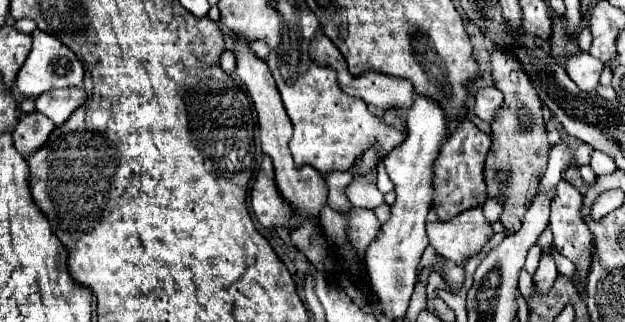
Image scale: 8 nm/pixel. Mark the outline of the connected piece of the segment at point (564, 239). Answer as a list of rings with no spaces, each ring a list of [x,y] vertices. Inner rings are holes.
[[[564,179],[556,185],[556,199],[552,201],[552,211],[550,211],[550,229],[554,233],[554,247],[568,257],[574,267],[576,267],[576,289],[582,291],[586,287],[586,277],[588,277],[588,267],[590,267],[590,257],[592,257],[592,235],[586,227],[586,223],[580,219],[580,207],[582,207],[582,195],[578,193],[576,187],[566,183]]]

